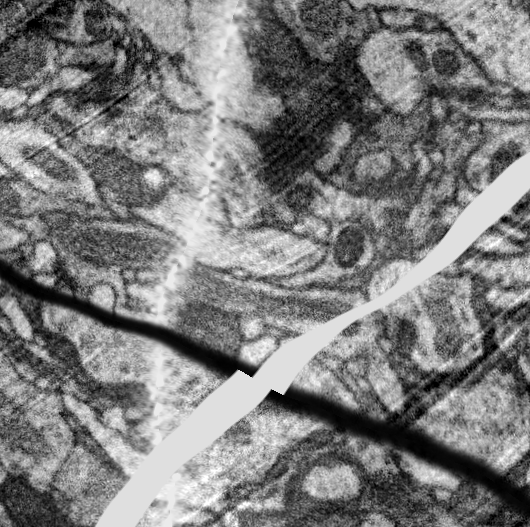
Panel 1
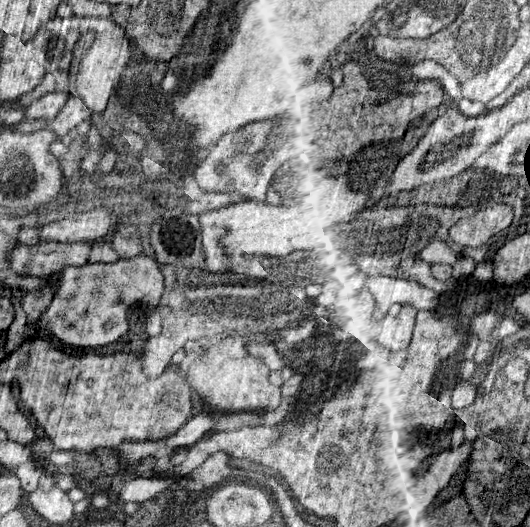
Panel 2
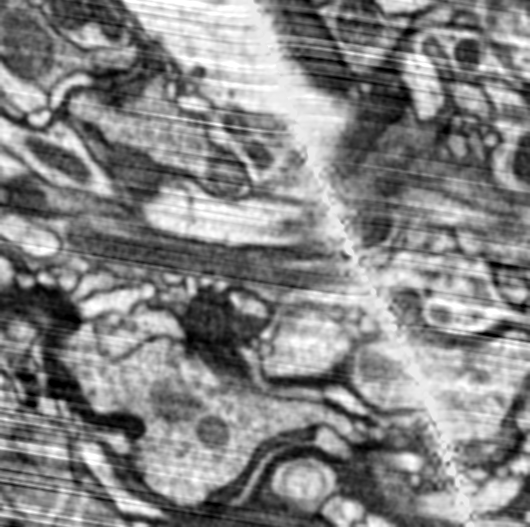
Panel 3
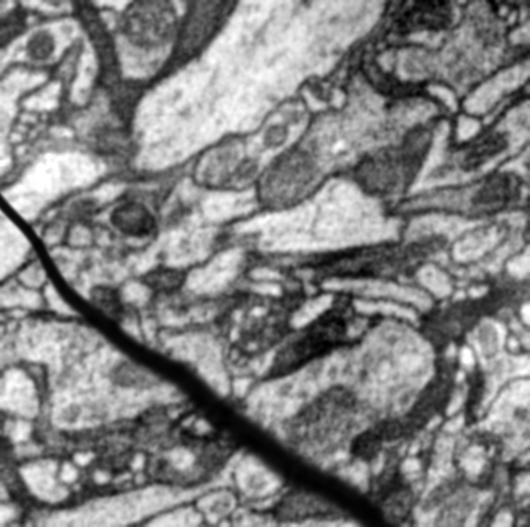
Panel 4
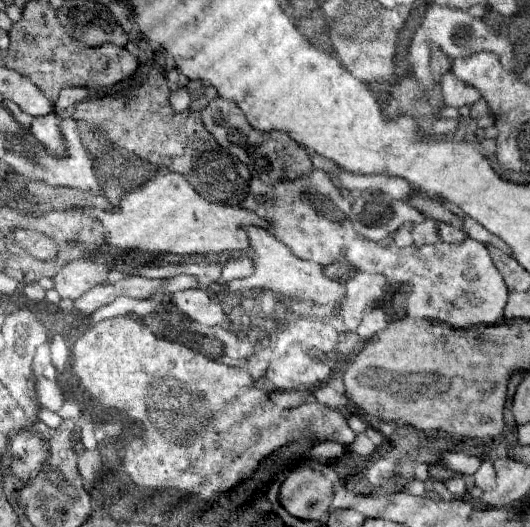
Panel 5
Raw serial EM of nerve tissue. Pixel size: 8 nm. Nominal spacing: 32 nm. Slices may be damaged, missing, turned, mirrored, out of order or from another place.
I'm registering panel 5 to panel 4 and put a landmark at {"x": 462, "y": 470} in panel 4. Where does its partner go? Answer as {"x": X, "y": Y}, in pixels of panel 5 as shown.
{"x": 43, "y": 463}

